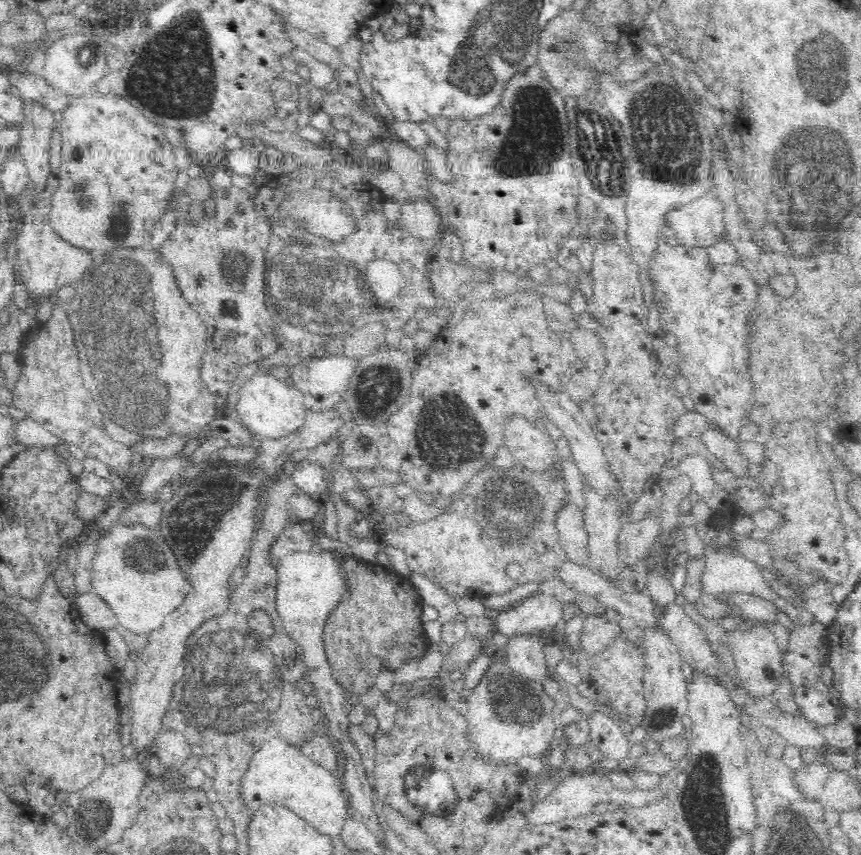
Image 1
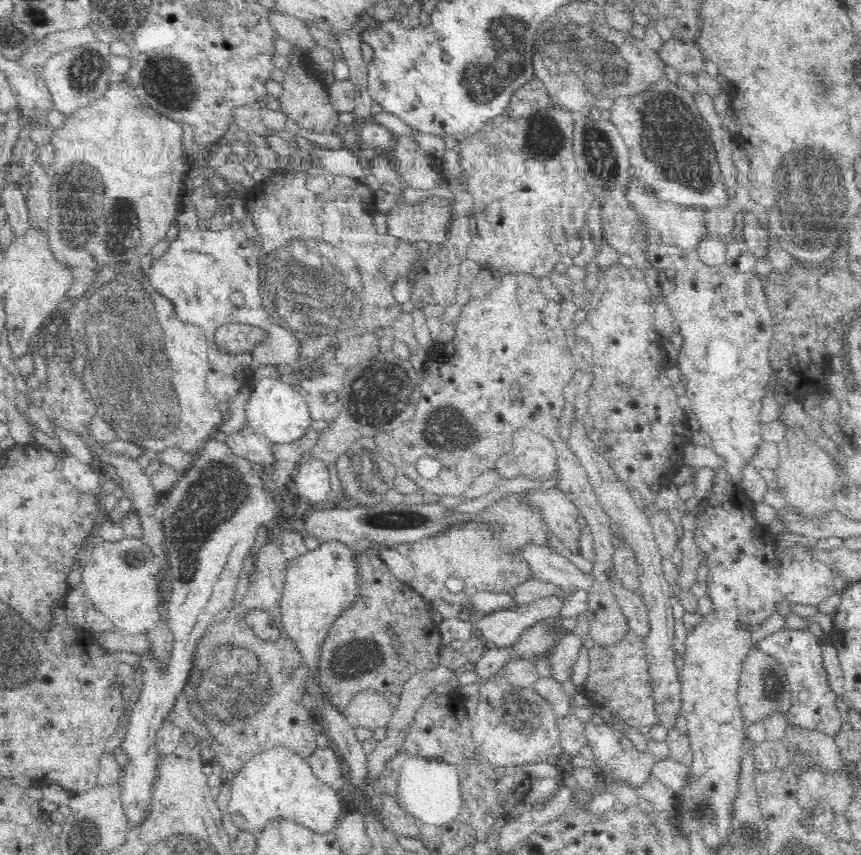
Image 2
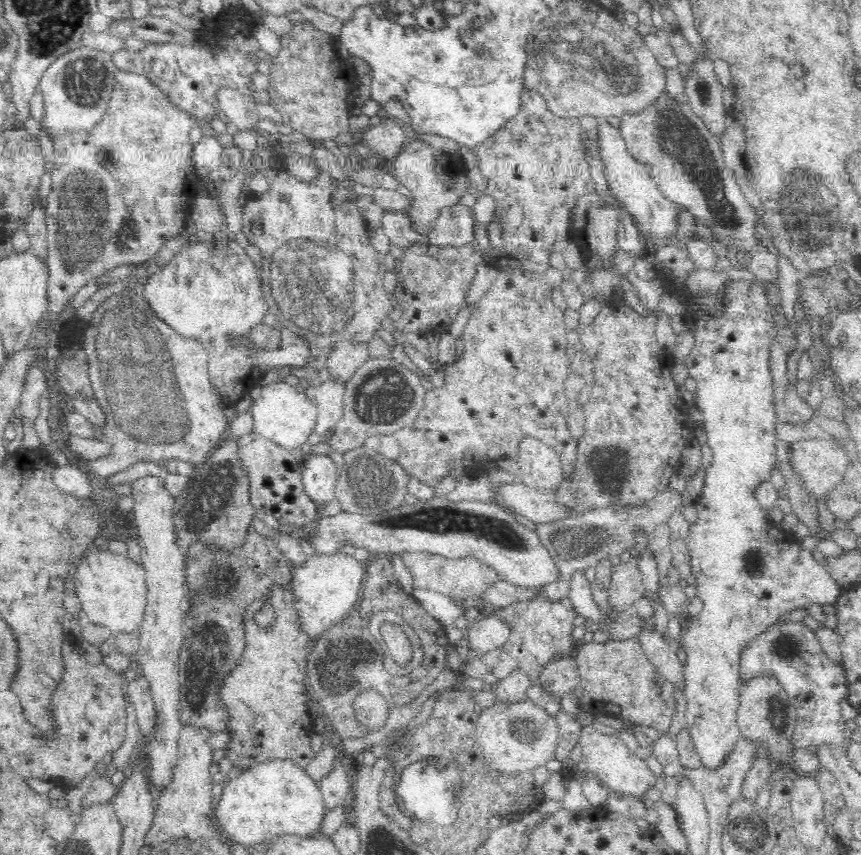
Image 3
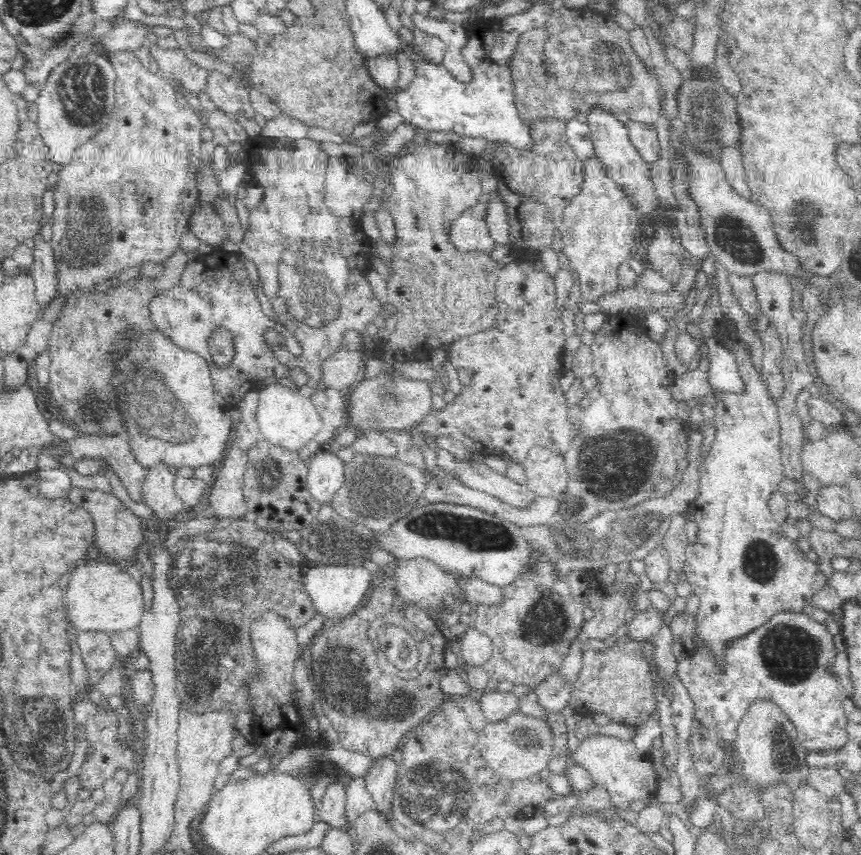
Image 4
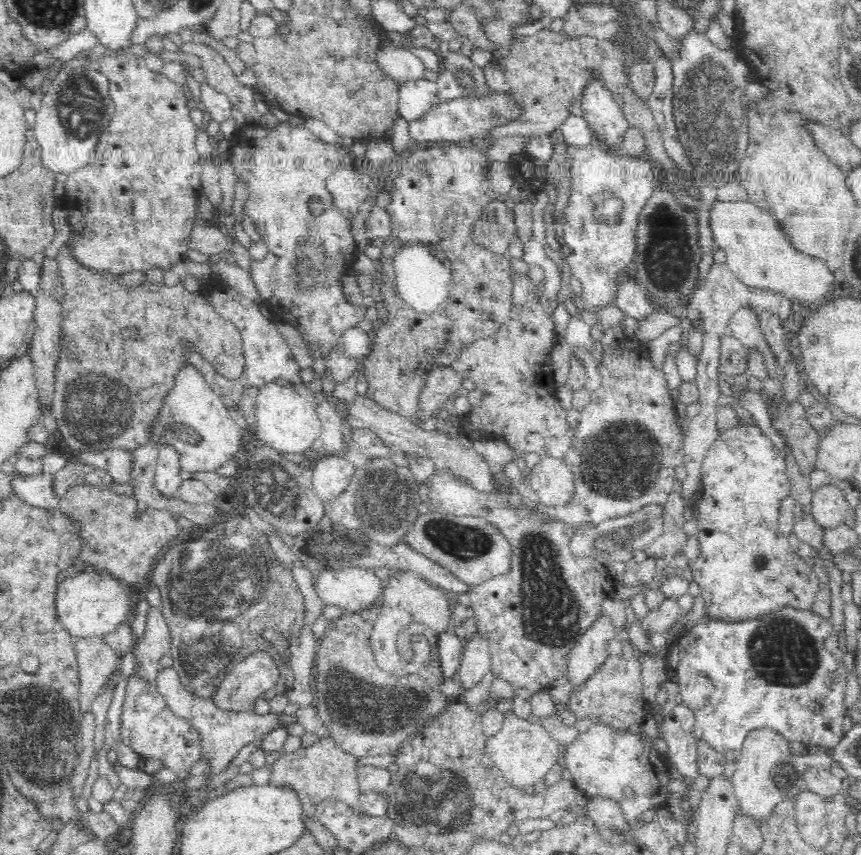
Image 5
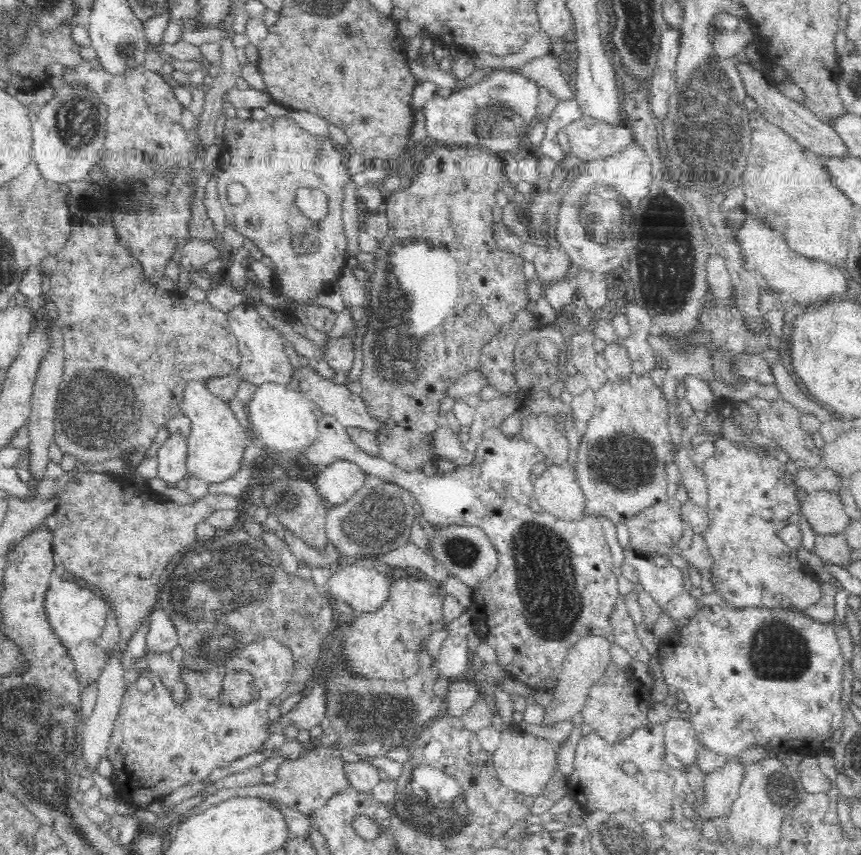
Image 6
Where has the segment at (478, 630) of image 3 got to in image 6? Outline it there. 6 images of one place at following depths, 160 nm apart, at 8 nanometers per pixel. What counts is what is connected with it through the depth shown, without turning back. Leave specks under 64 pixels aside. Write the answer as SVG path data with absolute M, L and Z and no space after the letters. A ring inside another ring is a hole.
M463 675L451 682L445 700L447 702L448 714L456 718L463 716L473 706L482 688L481 685L472 681L472 678Z

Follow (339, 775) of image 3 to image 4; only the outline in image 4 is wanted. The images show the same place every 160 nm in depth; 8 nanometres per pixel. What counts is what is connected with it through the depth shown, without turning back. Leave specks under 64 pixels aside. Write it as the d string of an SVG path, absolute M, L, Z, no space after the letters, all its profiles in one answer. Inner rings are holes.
M332 781L326 788L326 794L318 802L317 814L332 828L351 831L352 824L346 823L343 814L346 806L346 792L344 784Z

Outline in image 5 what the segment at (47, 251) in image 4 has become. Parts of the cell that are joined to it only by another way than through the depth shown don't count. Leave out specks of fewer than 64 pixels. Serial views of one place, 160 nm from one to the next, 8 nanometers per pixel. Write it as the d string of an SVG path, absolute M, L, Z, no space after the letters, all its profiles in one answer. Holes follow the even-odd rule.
M44 255L42 268L43 270L39 271L40 284L38 284L35 298L34 326L36 330L33 333L29 351L31 352L32 365L36 373L38 393L40 393L38 400L40 400L42 412L46 412L52 406L54 384L56 384L55 370L58 362L58 342L62 326L62 282L56 258Z

